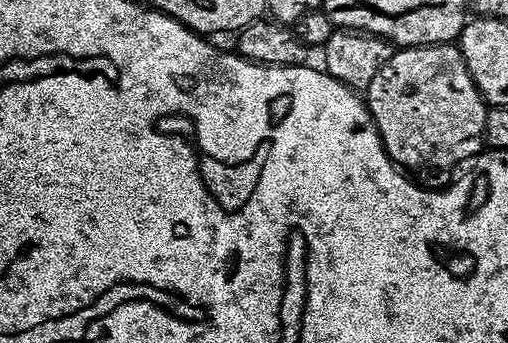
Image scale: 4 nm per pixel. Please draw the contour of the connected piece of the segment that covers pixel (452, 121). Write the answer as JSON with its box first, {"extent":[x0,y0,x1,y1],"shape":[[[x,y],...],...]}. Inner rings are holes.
{"extent":[365,43,489,172],"shape":[[[454,43],[400,47],[393,58],[381,66],[377,78],[369,82],[365,90],[365,103],[374,127],[379,131],[382,151],[400,167],[424,168],[427,172],[435,172],[438,168],[451,168],[454,164],[466,165],[485,148],[485,118],[489,105],[483,101],[483,95],[477,90],[465,66],[465,58]]]}

